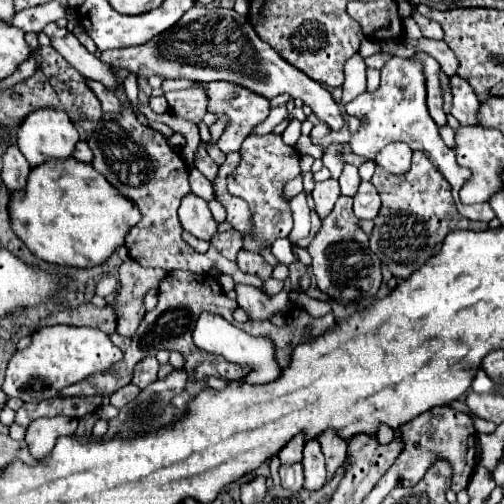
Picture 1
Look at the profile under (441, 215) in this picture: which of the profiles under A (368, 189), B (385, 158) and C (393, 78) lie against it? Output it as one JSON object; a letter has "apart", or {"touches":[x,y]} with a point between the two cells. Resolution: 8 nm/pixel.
{"A":{"touches":[380,199]},"B":{"touches":[397,173]},"C":{"touches":[450,188]}}

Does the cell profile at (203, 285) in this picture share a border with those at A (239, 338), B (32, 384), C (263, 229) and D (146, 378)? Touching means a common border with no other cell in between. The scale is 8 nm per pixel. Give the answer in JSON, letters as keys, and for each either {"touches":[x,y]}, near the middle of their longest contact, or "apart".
{"A":{"touches":[215,353]},"B":{"touches":[101,371]},"C":"apart","D":{"touches":[137,363]}}

